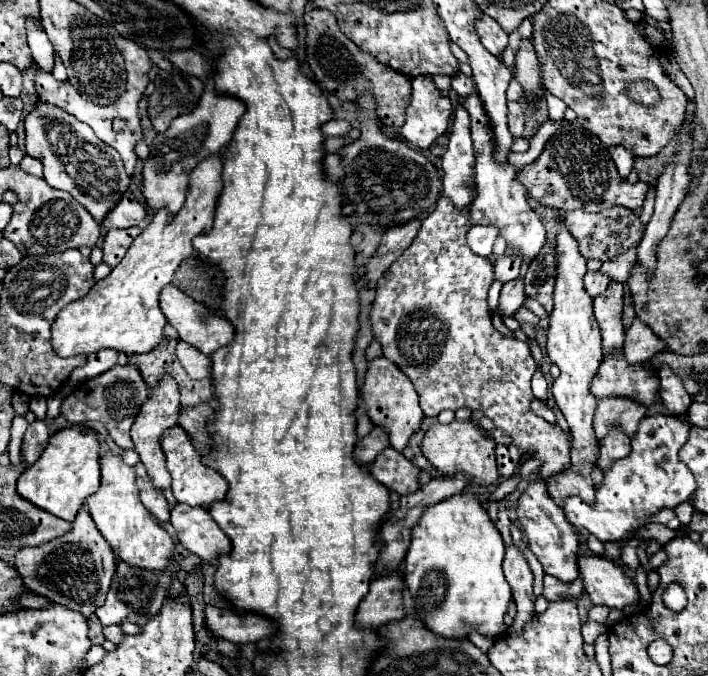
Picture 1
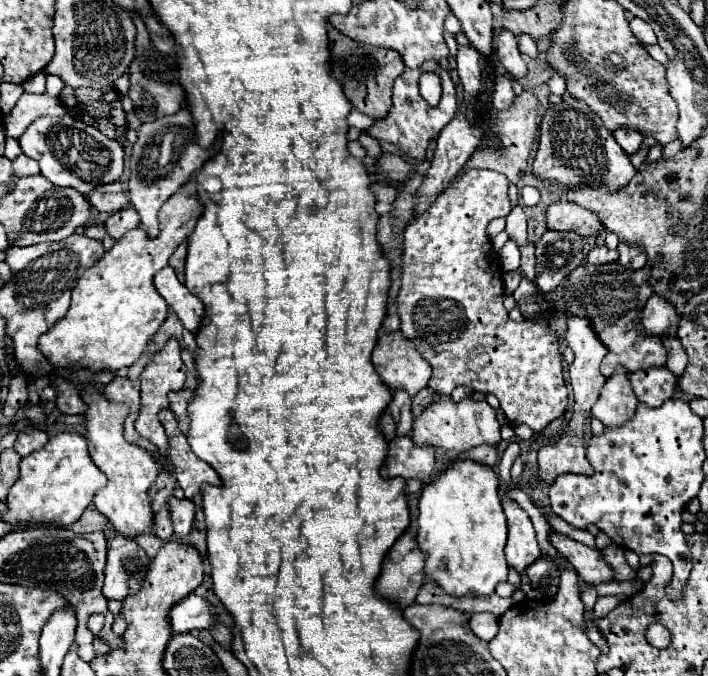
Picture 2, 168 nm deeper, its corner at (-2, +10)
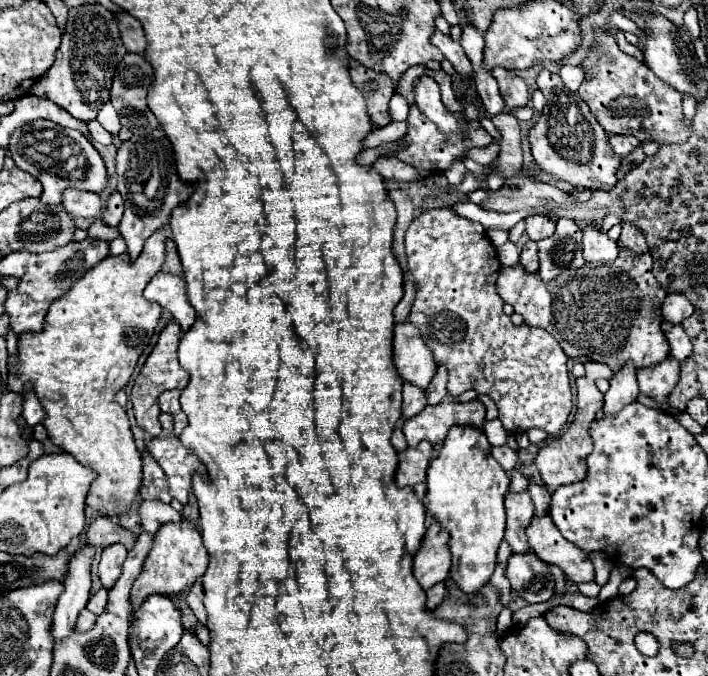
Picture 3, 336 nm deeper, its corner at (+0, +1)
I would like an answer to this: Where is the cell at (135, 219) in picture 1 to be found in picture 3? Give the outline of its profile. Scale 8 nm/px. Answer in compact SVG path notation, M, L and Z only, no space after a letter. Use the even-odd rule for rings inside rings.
M76 189L64 191L62 205L66 207L66 211L72 217L88 217L88 219L100 217L102 209L104 209L104 203L102 203L102 199L100 199L98 193L76 191Z

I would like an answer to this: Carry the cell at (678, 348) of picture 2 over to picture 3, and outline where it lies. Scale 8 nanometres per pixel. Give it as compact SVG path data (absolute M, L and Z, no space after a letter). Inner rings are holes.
M664 321L662 331L670 343L670 355L674 359L678 359L680 363L684 363L684 359L688 359L692 353L692 343L690 343L688 335L684 333L684 329L680 325L670 325Z

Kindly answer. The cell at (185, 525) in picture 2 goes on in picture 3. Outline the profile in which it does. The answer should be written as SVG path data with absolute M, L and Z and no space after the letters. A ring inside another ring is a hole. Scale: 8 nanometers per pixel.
M142 501L140 505L140 525L150 535L154 535L160 527L168 523L180 523L180 521L182 515L162 501Z

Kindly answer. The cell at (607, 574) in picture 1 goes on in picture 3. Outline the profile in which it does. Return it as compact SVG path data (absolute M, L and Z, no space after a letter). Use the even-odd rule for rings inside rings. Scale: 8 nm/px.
M550 515L534 517L528 531L530 549L546 563L558 565L566 577L574 583L588 583L594 581L594 565L588 555L566 541L560 531L554 527Z

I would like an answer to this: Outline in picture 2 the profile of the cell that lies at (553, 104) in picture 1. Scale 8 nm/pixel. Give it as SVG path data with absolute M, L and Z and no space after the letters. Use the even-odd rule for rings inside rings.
M558 72L552 74L552 78L550 78L550 92L558 94L558 96L562 96L566 92L566 80L564 80L562 74L558 74Z

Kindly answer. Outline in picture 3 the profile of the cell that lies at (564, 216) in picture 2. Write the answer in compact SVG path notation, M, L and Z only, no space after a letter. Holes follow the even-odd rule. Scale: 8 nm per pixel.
M534 215L534 217L526 219L526 233L532 241L552 237L554 231L556 231L554 227L556 227L556 219L548 219L548 217L542 217L542 215Z

